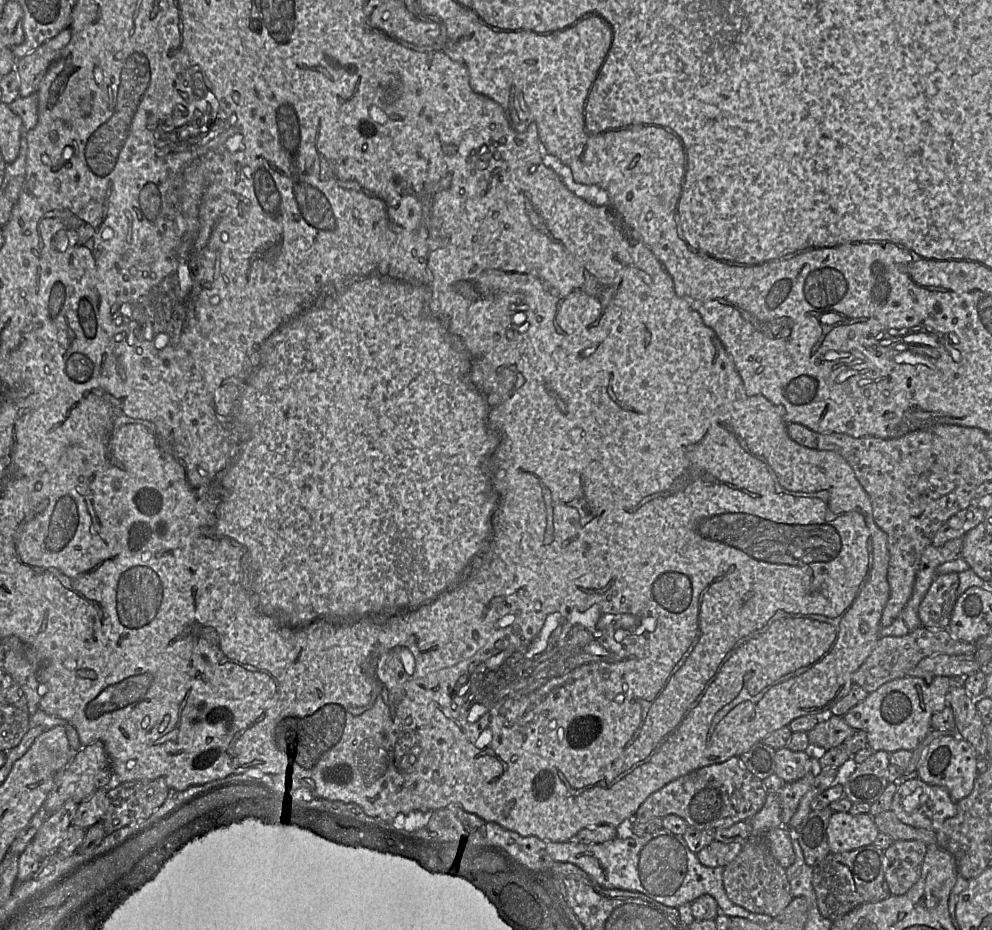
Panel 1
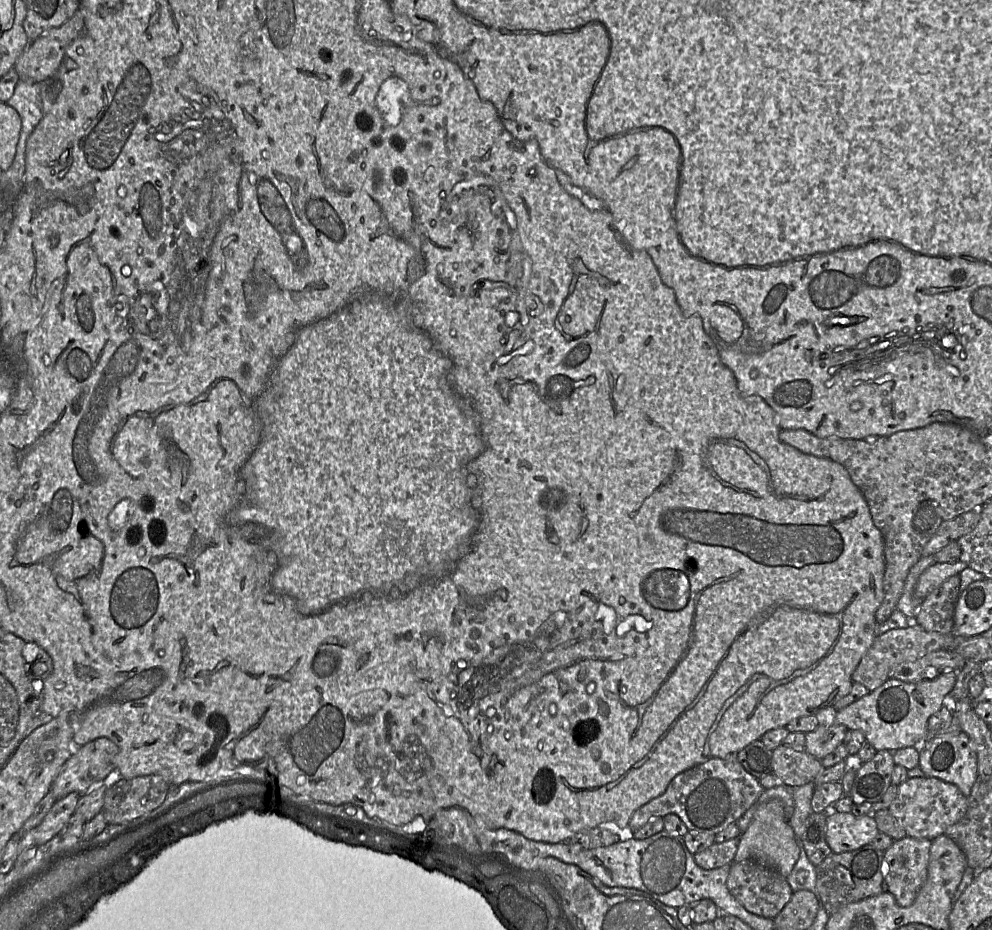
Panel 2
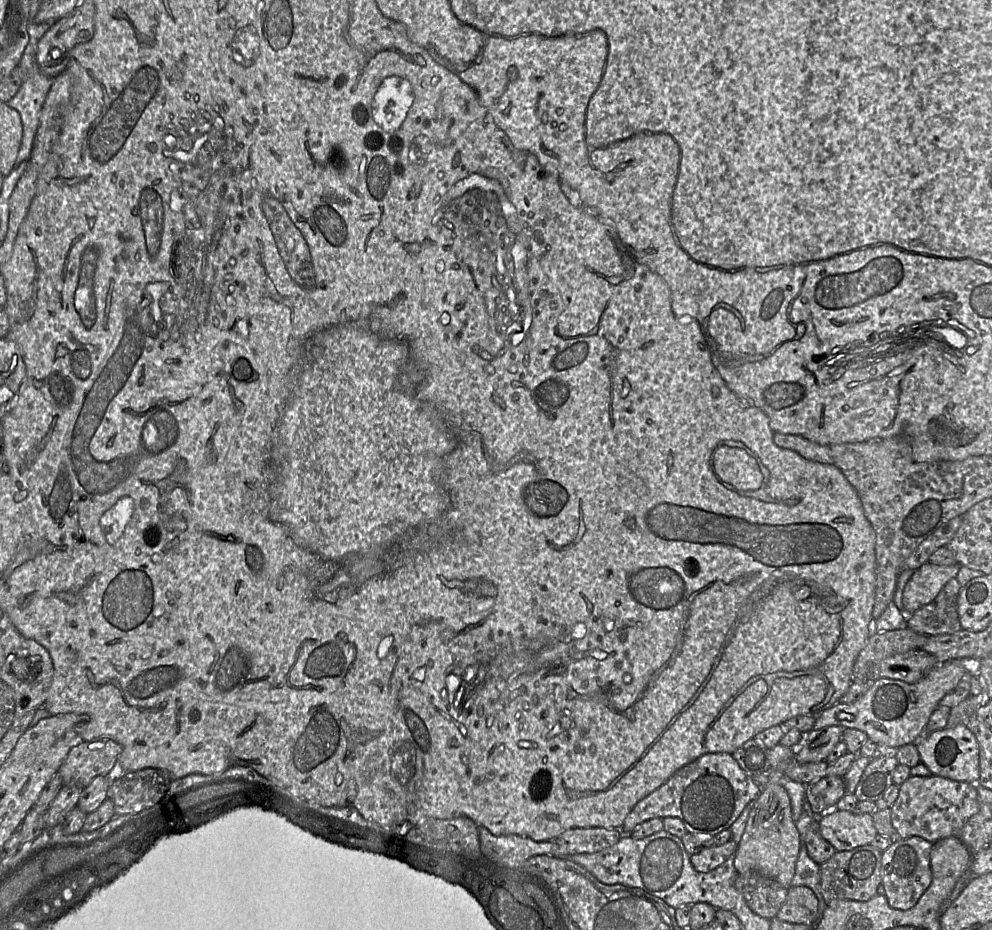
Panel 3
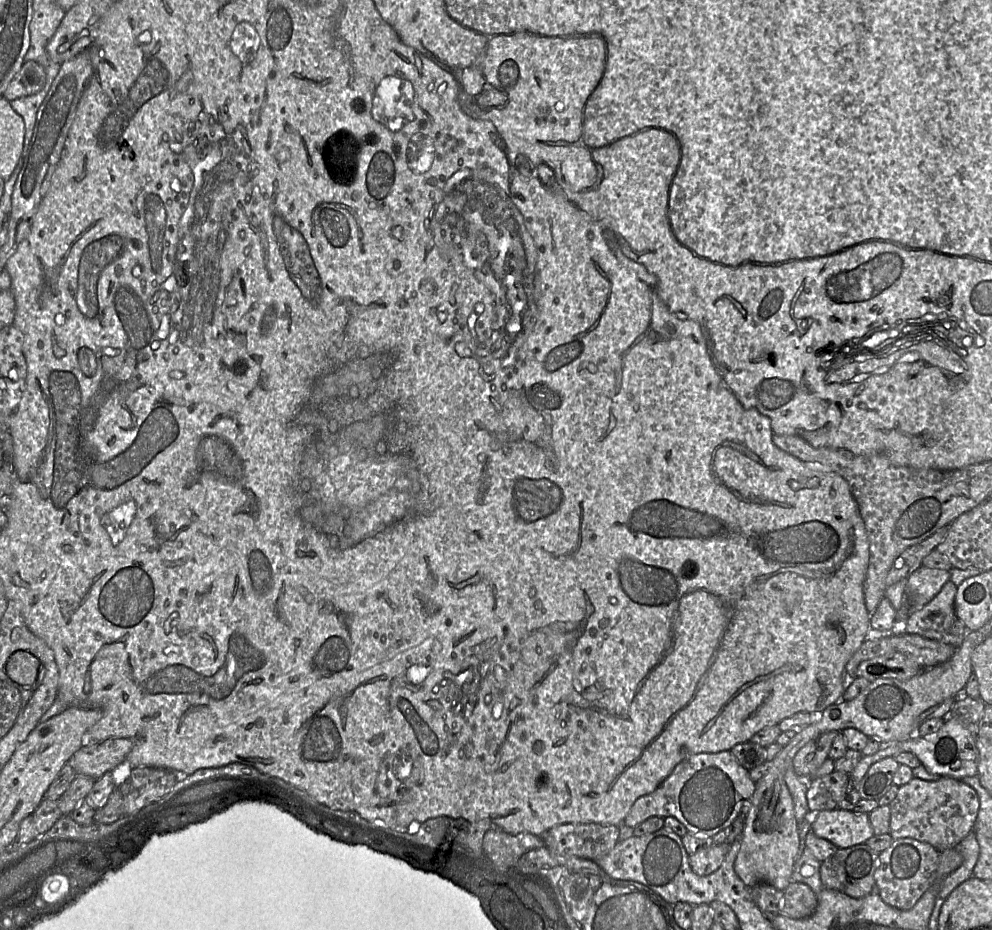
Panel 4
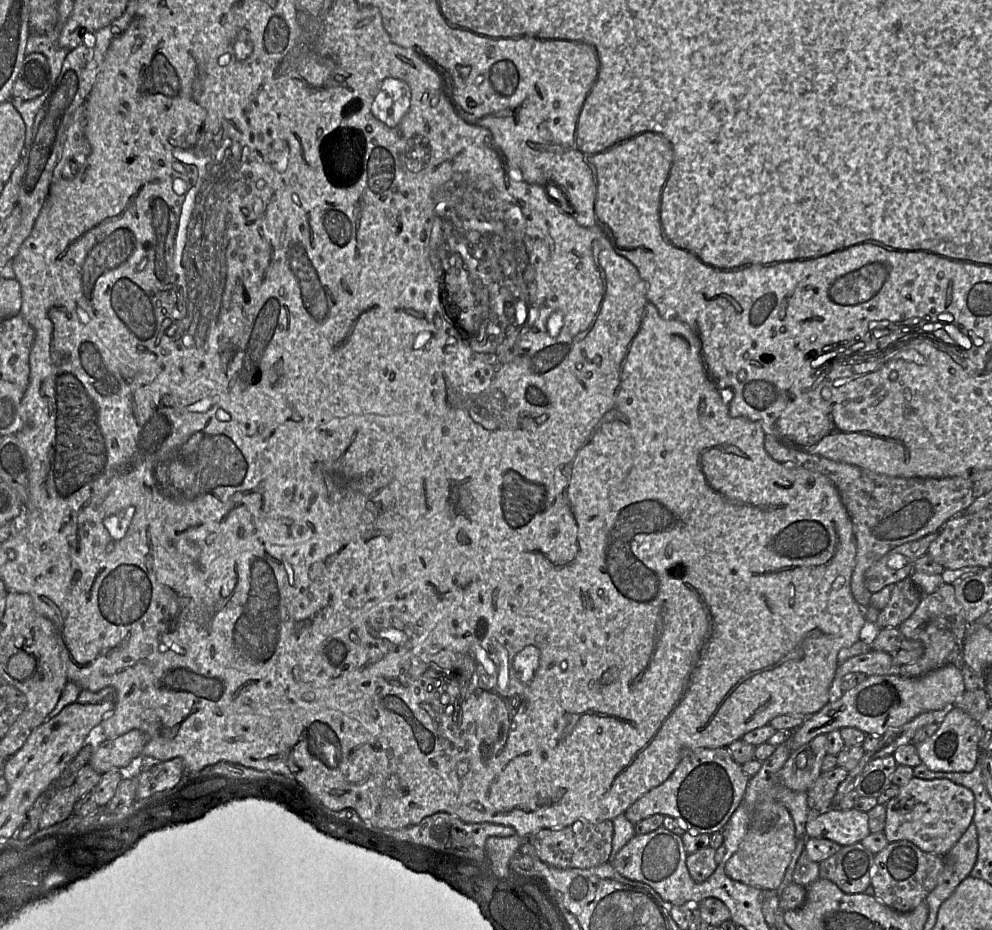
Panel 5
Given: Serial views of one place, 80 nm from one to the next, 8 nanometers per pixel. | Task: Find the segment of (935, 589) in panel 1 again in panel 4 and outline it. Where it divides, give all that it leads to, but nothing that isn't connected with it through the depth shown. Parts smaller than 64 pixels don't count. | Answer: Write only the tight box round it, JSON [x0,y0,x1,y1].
[901,580,968,648]

